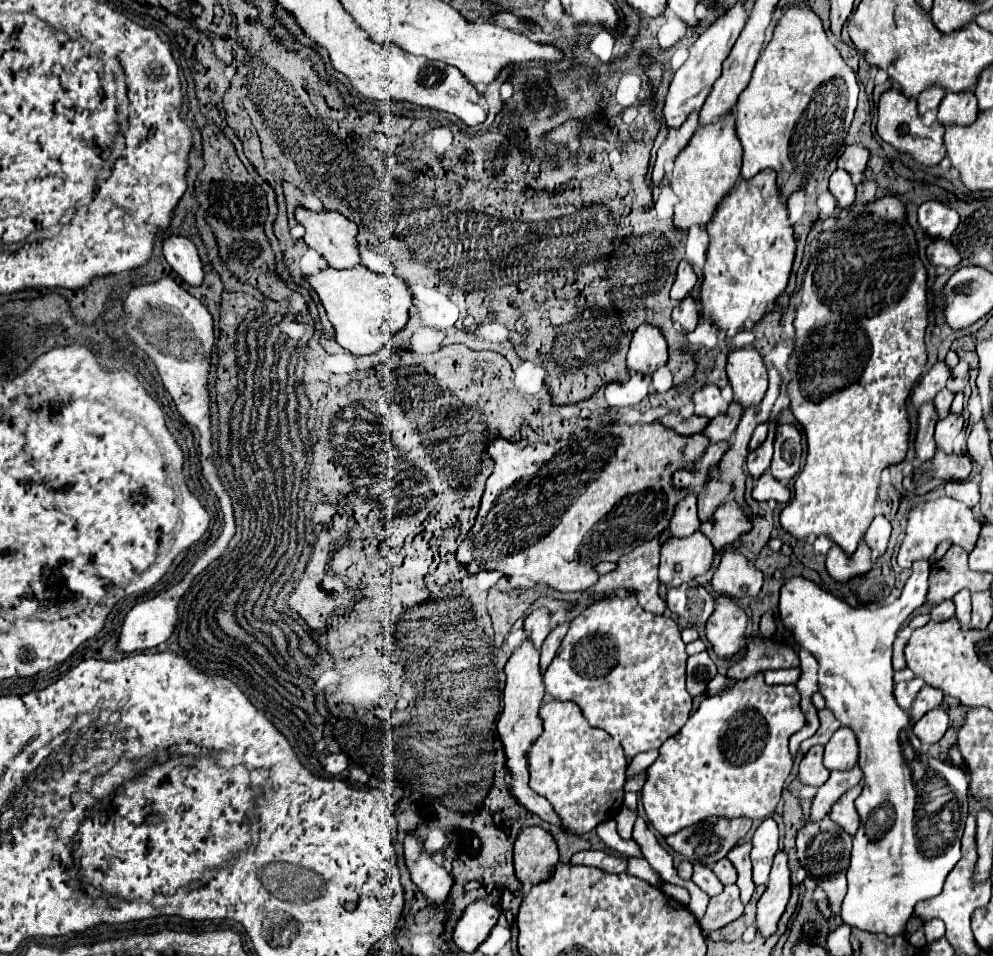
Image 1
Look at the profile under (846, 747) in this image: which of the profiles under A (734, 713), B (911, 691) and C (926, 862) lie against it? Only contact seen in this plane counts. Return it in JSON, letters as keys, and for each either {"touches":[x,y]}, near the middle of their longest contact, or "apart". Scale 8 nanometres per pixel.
{"A":"apart","B":"apart","C":{"touches":[856,740]}}

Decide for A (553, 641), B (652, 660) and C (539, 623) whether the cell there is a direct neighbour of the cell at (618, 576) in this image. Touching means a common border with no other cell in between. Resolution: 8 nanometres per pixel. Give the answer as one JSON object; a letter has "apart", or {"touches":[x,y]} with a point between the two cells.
{"A":"apart","B":{"touches":[637,602]},"C":"apart"}

